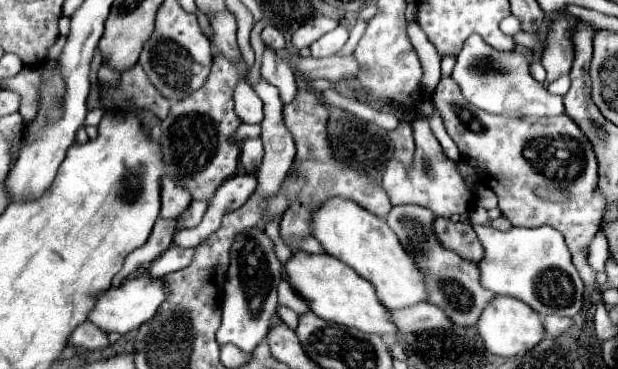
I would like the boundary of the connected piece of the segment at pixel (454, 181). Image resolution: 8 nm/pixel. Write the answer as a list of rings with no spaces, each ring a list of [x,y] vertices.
[[[414,120],[414,140],[416,140],[416,152],[412,166],[406,168],[398,160],[390,160],[386,166],[386,172],[382,176],[382,186],[388,192],[394,206],[398,204],[420,204],[428,210],[432,210],[436,216],[450,218],[452,214],[464,214],[474,206],[474,192],[466,186],[464,178],[458,172],[458,166],[454,160],[446,158],[442,152],[440,142],[432,134],[428,120]]]

